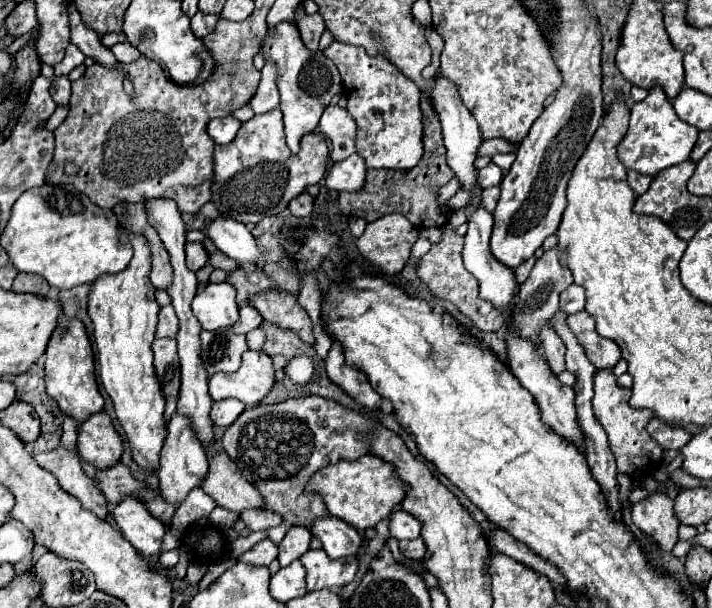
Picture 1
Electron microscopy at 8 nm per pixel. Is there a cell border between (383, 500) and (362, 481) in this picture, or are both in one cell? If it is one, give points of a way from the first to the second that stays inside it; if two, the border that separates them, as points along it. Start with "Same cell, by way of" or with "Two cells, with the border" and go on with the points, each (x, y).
Same cell, by way of (372, 495)

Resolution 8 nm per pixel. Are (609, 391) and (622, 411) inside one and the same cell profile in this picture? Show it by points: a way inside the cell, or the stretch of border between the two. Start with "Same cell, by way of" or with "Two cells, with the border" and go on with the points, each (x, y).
Same cell, by way of (604, 401), (611, 419)

